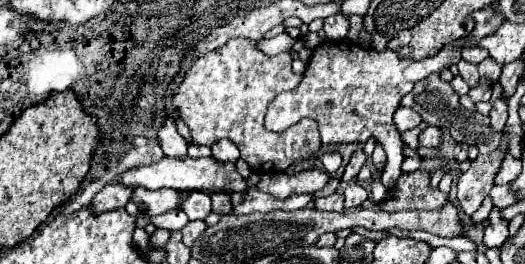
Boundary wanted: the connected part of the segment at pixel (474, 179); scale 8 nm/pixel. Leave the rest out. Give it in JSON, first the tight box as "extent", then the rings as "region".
{"extent":[458,133,508,215],"region":[[[502,133],[504,139],[500,143],[500,147],[496,149],[496,153],[486,153],[486,155],[478,155],[470,169],[466,173],[460,175],[458,179],[458,201],[464,213],[472,215],[474,211],[478,211],[478,207],[482,205],[484,197],[490,193],[490,189],[494,187],[494,177],[502,165],[504,155],[508,153],[508,133]]]}

